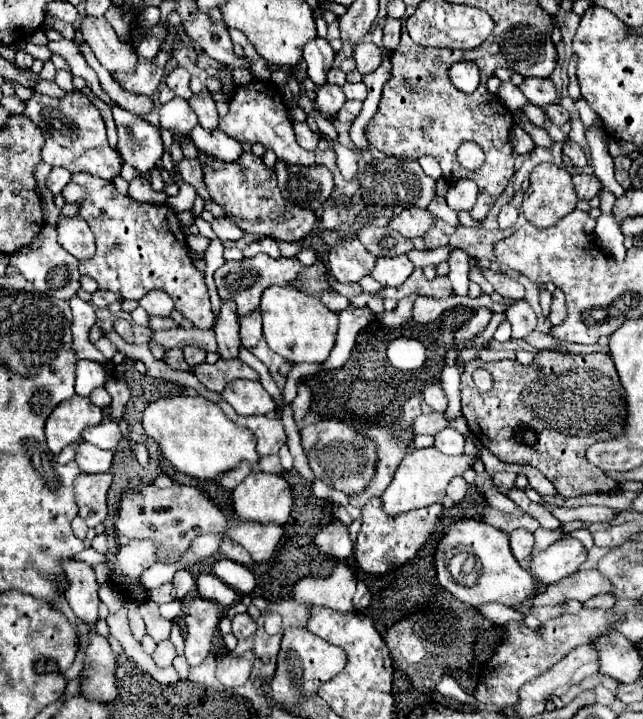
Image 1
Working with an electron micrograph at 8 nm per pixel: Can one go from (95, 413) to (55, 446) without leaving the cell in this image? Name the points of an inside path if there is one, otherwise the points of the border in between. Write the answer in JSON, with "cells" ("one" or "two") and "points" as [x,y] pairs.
{"cells":"one","points":[[77,428]]}

